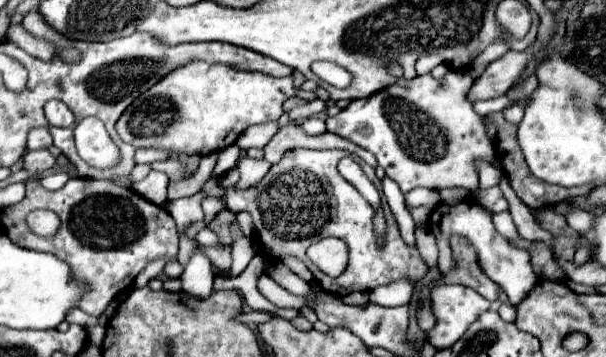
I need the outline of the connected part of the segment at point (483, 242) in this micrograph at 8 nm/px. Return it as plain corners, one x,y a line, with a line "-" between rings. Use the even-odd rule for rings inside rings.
465,199
465,201
461,201
459,205
453,206
439,203
439,205
433,209
427,225
429,225
429,231
435,235
437,245
439,245
439,263
437,263
437,265
439,265
439,271
441,271
441,273
445,273
445,271
449,271
449,269
453,267
453,259
451,259
451,255
449,255
451,235
461,235
461,237
465,237
465,239
473,245
473,249
477,251
477,263
479,263
479,267
483,269
483,273
485,273
491,281
499,283
499,287
507,293
507,297
509,297
509,301
511,301
513,305
519,305
519,303
529,295
529,291
537,285
539,277
537,277
537,275
533,273
533,269
531,269
529,253
523,251
523,249
511,247
511,245
507,243
507,239
505,239
501,233
497,233
497,229
493,227
493,223
491,223
491,213
485,211
485,209
481,209
473,199

